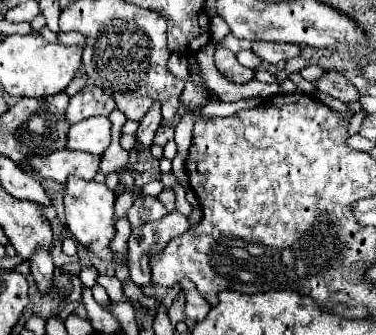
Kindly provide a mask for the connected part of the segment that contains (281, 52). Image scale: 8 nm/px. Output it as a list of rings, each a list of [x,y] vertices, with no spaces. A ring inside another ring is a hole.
[[[253,43],[253,53],[257,57],[261,57],[267,63],[279,63],[279,61],[287,61],[293,59],[295,55],[299,55],[299,45],[293,43]]]

